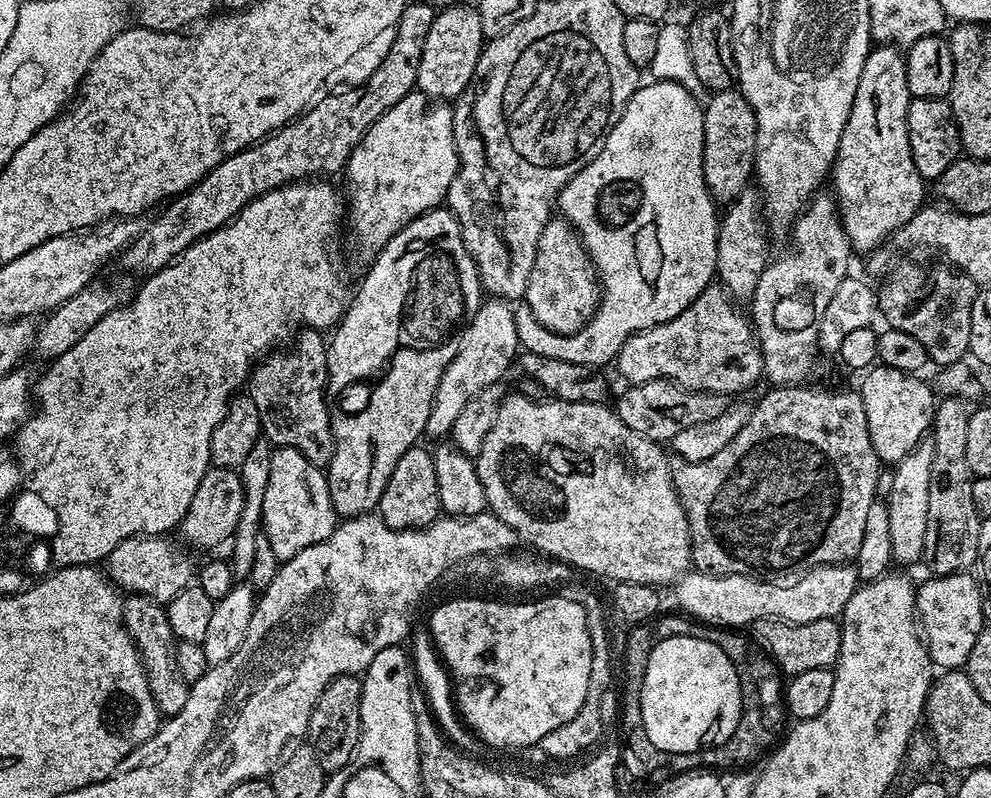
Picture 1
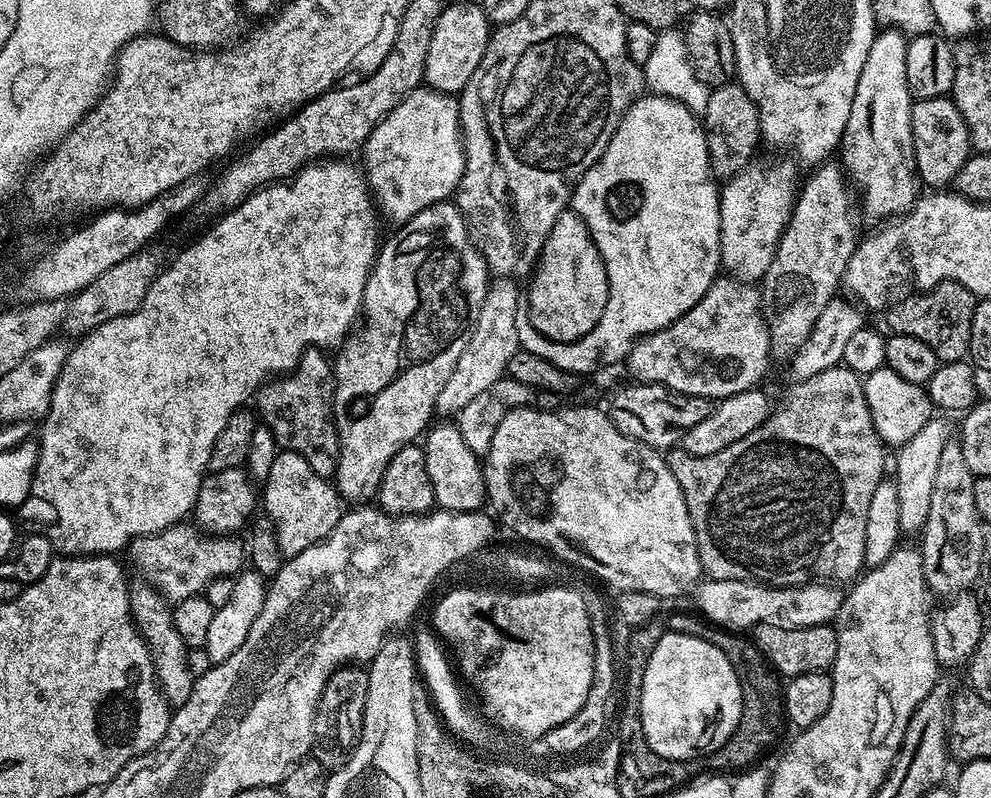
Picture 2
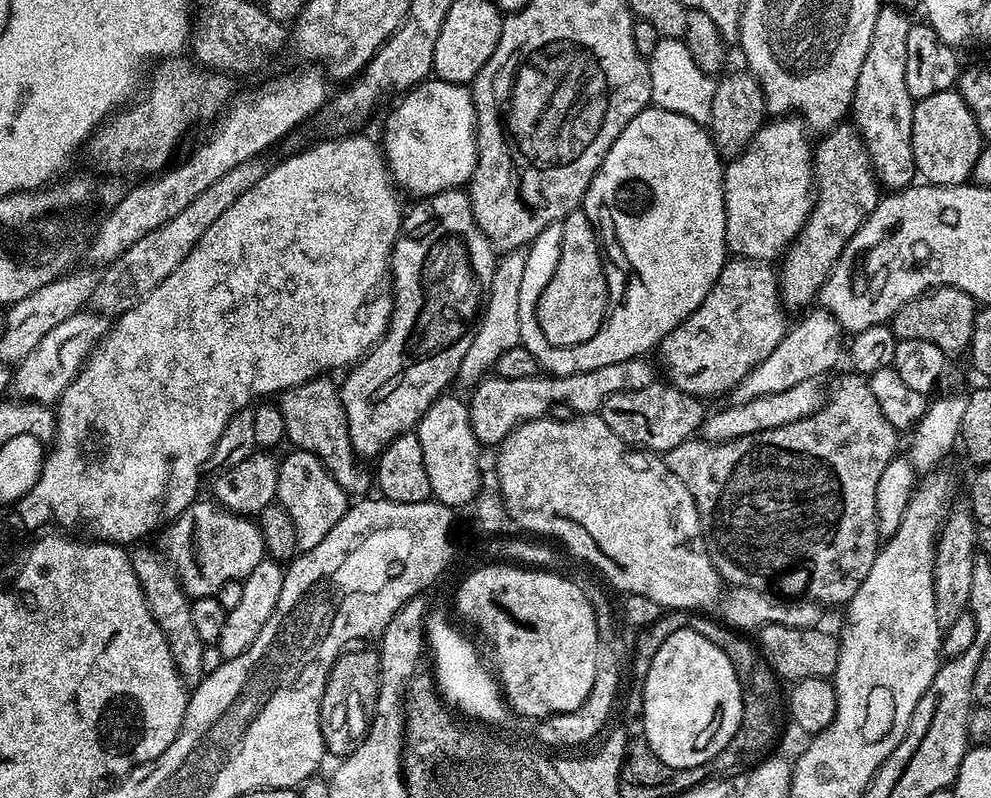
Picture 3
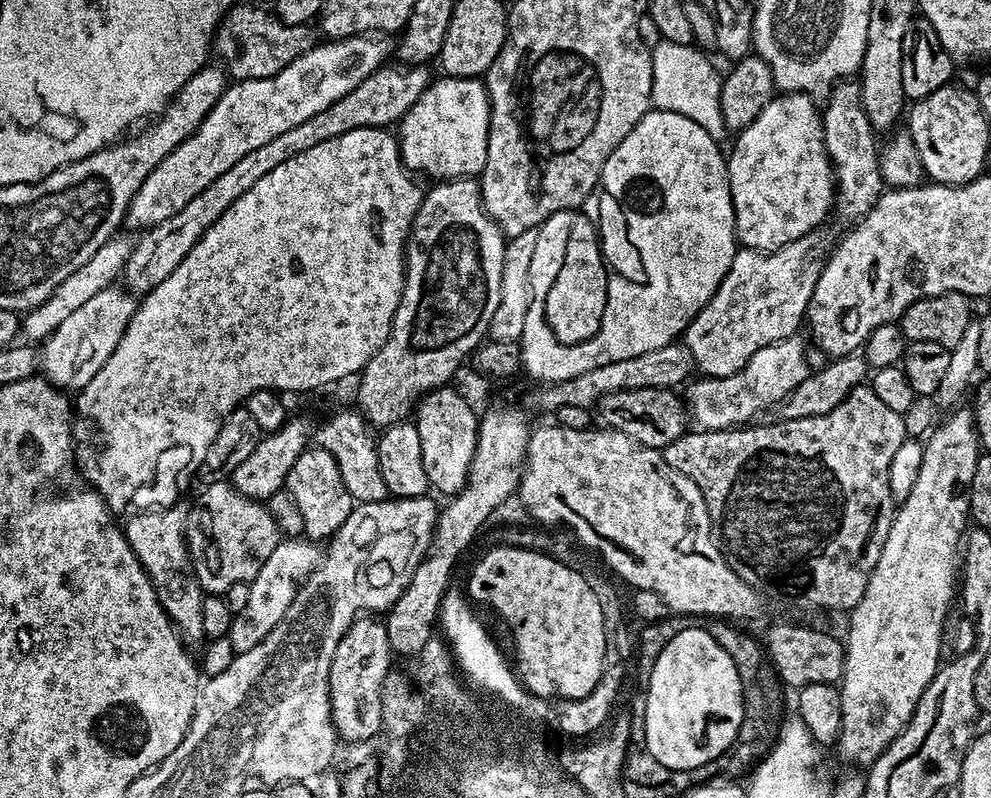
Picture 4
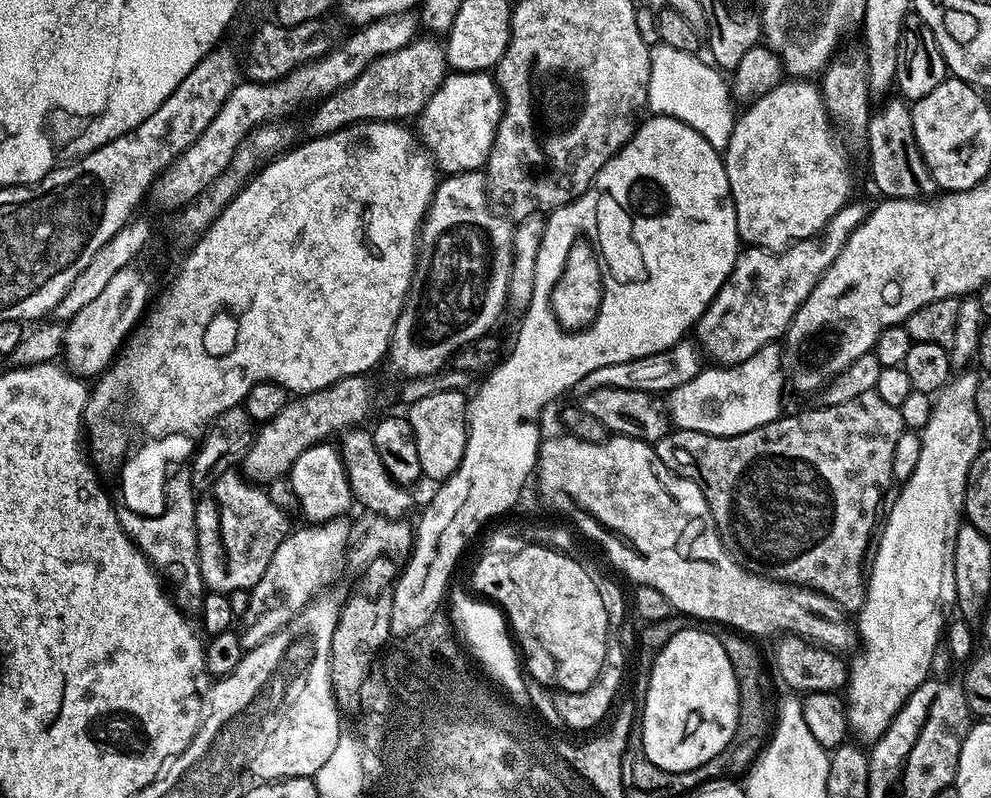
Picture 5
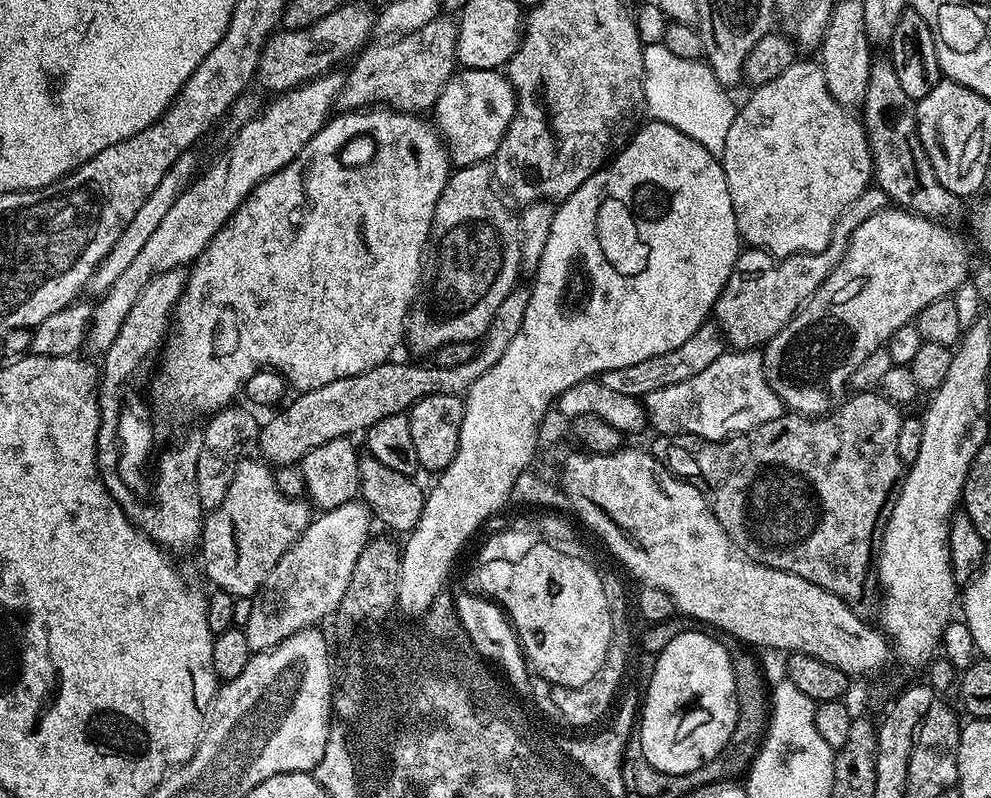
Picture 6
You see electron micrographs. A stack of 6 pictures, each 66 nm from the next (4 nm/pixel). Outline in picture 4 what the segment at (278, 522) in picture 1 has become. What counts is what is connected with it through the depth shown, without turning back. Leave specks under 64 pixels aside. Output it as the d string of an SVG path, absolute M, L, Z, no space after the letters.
M315 446L305 448L294 466L290 466L286 491L302 516L303 535L313 542L327 541L340 529L342 522L350 518L354 507L334 458L326 450Z

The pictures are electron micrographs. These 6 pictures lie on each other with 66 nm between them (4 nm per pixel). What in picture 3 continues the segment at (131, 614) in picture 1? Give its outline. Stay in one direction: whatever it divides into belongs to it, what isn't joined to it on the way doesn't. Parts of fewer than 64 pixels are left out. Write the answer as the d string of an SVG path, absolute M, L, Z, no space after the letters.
M139 548L135 549L137 552L131 553L132 565L134 566L134 574L140 579L140 584L144 588L148 609L158 622L158 626L164 631L164 637L168 639L178 674L184 679L185 685L195 686L204 676L203 652L205 645L202 638L198 638L194 622L190 619L192 600L179 583L174 582L173 577L166 571L165 561L159 555L156 557L148 548Z

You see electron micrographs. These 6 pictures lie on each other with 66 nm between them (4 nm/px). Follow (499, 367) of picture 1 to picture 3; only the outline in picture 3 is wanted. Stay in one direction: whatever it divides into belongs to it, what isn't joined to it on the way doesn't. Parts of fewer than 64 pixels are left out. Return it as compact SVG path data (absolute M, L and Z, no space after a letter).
M523 251L507 252L497 259L494 278L490 282L488 306L480 318L480 325L474 334L474 342L470 342L470 350L466 350L466 358L462 358L460 363L459 383L468 384L467 386L475 385L495 369L498 358L502 358L502 354L506 354L506 350L521 347L518 293L525 265L526 256Z

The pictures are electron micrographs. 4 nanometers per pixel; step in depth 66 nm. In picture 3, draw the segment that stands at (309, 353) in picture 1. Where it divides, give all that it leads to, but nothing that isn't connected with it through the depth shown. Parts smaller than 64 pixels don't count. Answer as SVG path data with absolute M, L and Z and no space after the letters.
M324 374L315 376L304 384L287 388L279 393L278 403L287 443L289 445L292 443L292 446L299 451L313 452L319 457L327 471L351 497L360 498L367 495L374 480L371 471L364 470L358 464L360 462L356 461L346 422L346 410L340 401L337 381L332 381L332 378Z

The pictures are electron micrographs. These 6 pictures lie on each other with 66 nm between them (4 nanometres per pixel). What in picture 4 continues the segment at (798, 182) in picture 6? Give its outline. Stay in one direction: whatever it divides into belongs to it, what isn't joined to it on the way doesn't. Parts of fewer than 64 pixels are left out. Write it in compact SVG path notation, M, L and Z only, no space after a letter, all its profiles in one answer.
M786 92L783 94L773 95L771 102L735 137L736 145L732 148L732 153L727 153L728 177L730 178L730 194L732 195L732 205L734 206L734 222L736 223L737 241L745 248L752 248L755 252L773 252L798 238L802 238L807 232L813 232L815 228L821 227L825 223L828 212L834 208L834 169L828 161L828 151L824 146L824 125L822 123L821 113L813 97L805 96L800 92Z

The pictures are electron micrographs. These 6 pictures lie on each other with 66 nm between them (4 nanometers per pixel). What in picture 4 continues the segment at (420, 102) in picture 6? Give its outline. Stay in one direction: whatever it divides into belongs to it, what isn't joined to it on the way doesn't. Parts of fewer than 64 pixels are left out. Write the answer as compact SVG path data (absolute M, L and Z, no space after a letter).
M399 67L377 68L374 74L370 74L370 78L366 78L366 82L354 86L350 94L338 98L334 106L326 106L322 114L314 114L314 118L306 118L306 122L286 130L286 134L278 134L274 142L266 142L266 146L250 150L250 154L246 154L242 162L234 162L234 166L230 166L230 170L226 170L222 178L210 182L210 186L206 186L206 190L202 190L202 194L198 194L198 198L193 198L187 206L182 206L182 210L178 210L174 218L166 218L166 222L158 226L143 229L139 233L140 240L138 236L133 243L132 253L124 267L123 287L142 298L146 293L153 292L162 282L166 282L166 278L170 278L170 274L178 270L178 262L182 262L182 258L186 258L186 254L194 250L202 234L206 234L206 230L214 226L214 222L218 222L218 218L222 218L222 214L226 214L226 210L230 210L230 206L234 206L234 202L238 202L238 198L242 198L242 194L246 194L246 190L250 190L254 182L258 182L258 178L270 174L274 166L282 166L286 158L294 158L294 154L302 154L302 150L310 150L310 146L318 146L318 142L326 142L326 138L338 138L338 134L346 134L350 130L387 129L395 125L410 110L410 106L418 102L430 83L427 67Z

